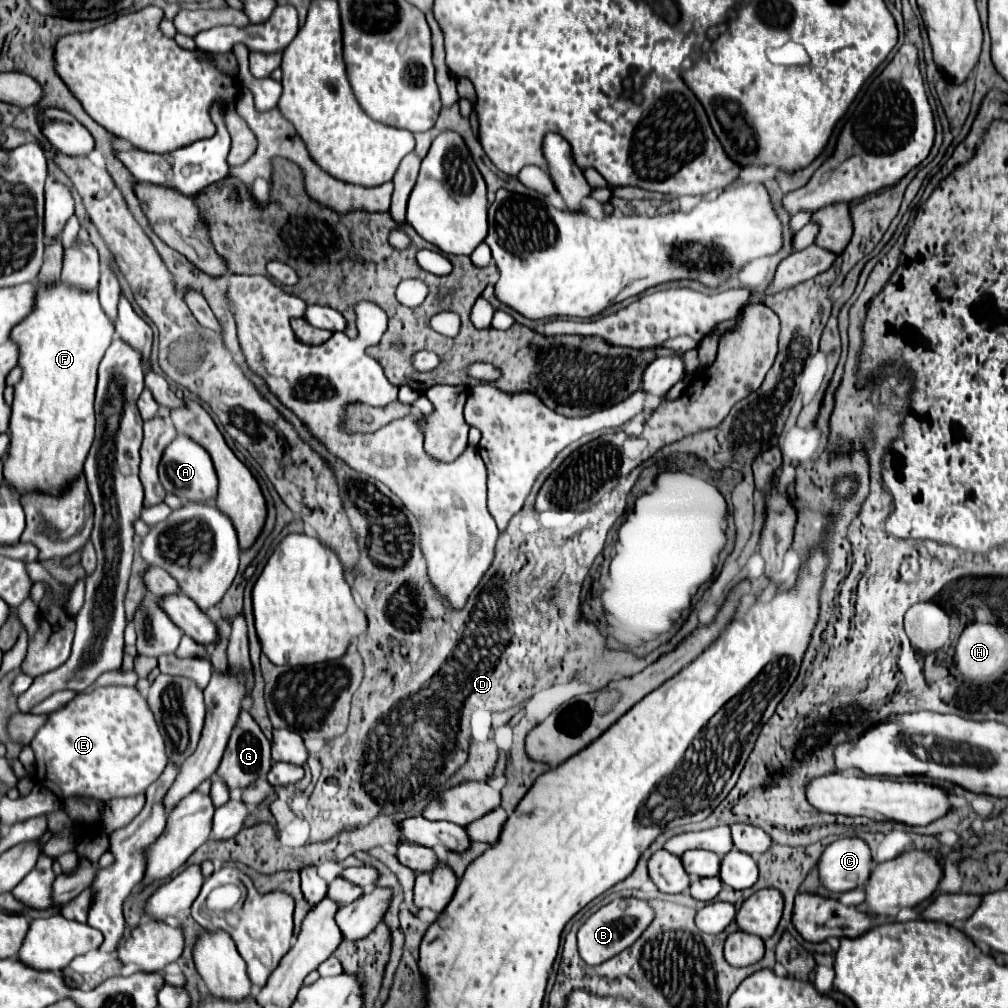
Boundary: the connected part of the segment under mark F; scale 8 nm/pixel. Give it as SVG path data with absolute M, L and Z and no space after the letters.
M34 280L38 284L38 300L36 300L36 308L32 312L32 316L28 316L24 322L20 322L14 330L12 330L12 338L18 342L20 346L20 366L24 370L22 380L14 386L14 402L12 402L12 418L10 418L10 450L8 456L4 458L4 480L6 484L10 484L20 496L28 494L28 492L42 492L48 496L60 496L70 484L72 480L76 480L82 474L82 466L84 460L88 456L90 444L94 440L94 392L96 392L96 372L98 372L98 364L106 352L106 348L112 342L112 334L114 334L114 326L108 320L108 316L104 316L100 302L98 302L98 294L96 292L76 292L76 288L68 288L64 282L58 282L50 288L42 288L38 280Z

